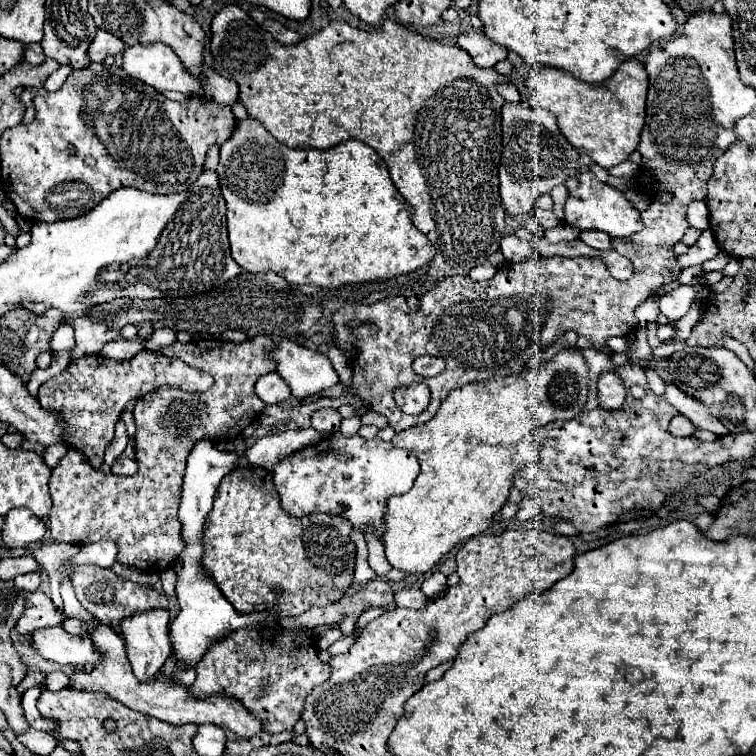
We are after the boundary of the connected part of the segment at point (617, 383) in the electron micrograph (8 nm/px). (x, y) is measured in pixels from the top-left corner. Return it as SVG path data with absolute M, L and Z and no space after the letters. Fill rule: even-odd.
M608 371L600 377L598 381L598 401L604 409L620 409L626 399L626 387L622 379L614 373Z

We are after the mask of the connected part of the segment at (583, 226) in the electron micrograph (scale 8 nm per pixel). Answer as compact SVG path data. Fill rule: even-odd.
M582 173L578 177L578 187L574 191L568 193L566 205L564 205L565 222L580 231L596 230L608 233L610 237L628 237L634 235L636 231L640 231L642 227L642 219L640 213L634 209L632 203L626 201L626 197L616 191L614 187L600 183L596 187L592 187L592 173Z

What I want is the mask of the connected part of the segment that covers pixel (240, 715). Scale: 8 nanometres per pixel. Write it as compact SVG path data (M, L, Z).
M66 617L64 619L64 629L72 635L80 635L80 637L90 637L92 639L92 645L96 647L96 651L104 657L100 659L100 663L94 667L92 673L78 672L70 677L70 686L80 689L80 691L98 691L102 689L104 693L108 693L110 697L114 697L116 701L124 703L126 707L134 709L134 711L140 711L140 713L146 713L146 715L152 715L160 721L166 721L166 723L172 723L172 725L188 725L188 723L194 723L194 725L202 725L202 723L214 723L214 725L220 725L224 729L230 729L234 731L236 735L246 735L246 737L252 737L252 735L258 735L262 731L262 721L254 715L250 715L240 703L236 703L234 699L230 697L220 697L220 695L214 695L214 697L208 697L204 701L200 699L190 699L188 695L188 689L182 687L182 685L176 685L172 683L172 667L174 667L174 659L170 655L170 659L166 661L162 673L158 675L158 679L154 679L152 683L138 683L138 679L132 675L132 667L128 663L128 657L126 657L126 649L124 649L124 641L108 627L108 625L98 625L96 629L86 629L84 621L80 619L72 619L72 617Z

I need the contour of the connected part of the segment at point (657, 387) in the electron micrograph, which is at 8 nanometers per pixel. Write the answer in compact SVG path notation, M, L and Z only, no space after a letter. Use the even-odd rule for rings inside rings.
M645 368L644 369L647 383L649 388L656 394L656 395L663 395L665 391L665 383L664 381L658 376L656 371L652 368Z

